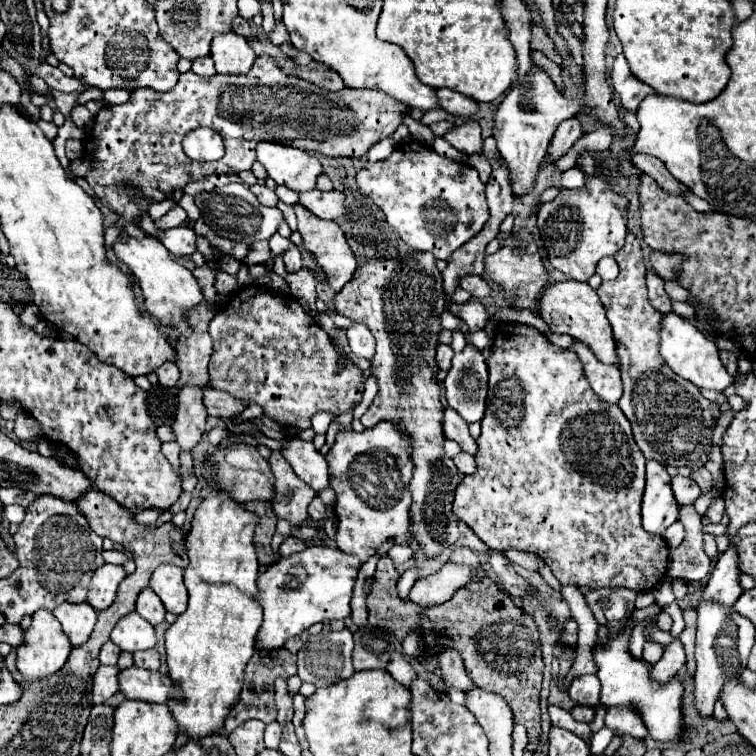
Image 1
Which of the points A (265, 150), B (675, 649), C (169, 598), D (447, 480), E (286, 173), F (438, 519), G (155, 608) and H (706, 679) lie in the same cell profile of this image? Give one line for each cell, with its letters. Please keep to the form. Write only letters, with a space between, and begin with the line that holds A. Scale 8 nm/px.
A E
B
C
D F
G
H

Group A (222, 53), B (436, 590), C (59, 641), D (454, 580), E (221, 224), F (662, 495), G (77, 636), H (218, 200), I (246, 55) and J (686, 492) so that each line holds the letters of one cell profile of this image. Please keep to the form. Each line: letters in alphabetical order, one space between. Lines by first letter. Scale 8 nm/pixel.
A I
B D
C
E H
F
G
J

